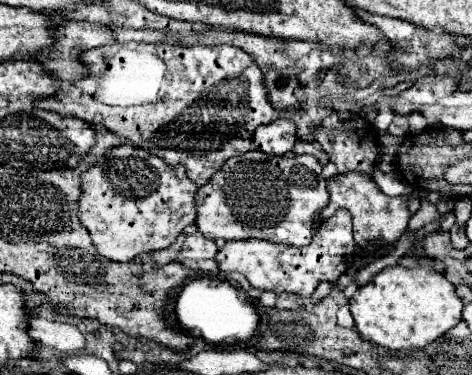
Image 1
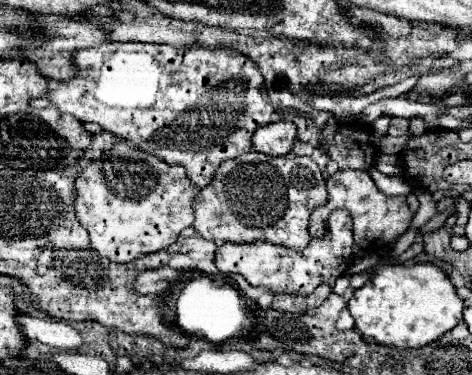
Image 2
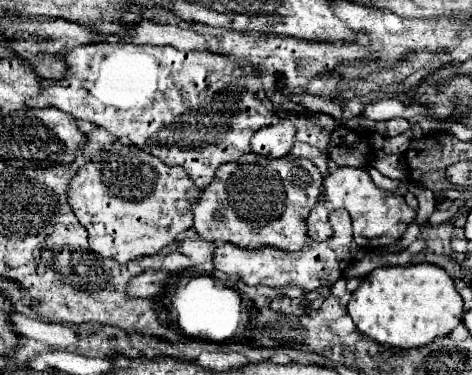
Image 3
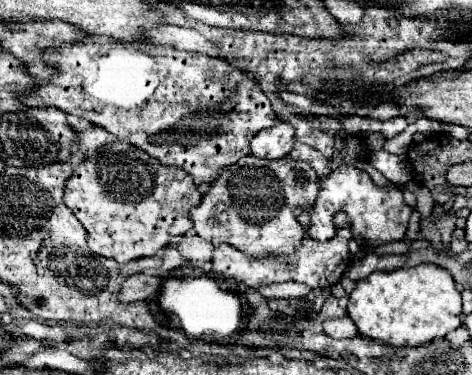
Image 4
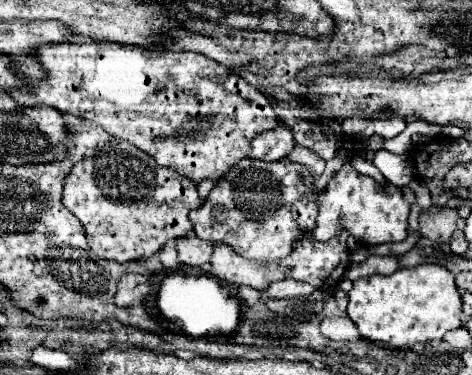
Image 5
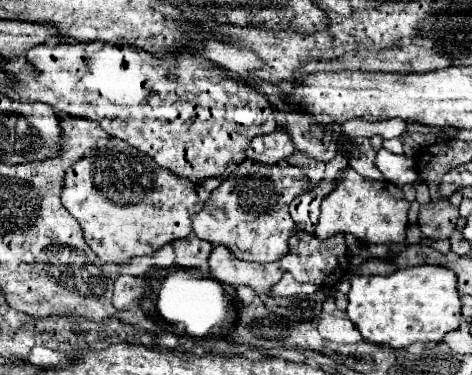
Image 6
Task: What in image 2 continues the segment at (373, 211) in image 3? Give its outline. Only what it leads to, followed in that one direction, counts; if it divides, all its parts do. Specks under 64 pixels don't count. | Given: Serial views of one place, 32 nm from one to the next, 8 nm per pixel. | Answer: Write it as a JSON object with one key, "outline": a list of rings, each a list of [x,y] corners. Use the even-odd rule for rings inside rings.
{"outline":[[[364,170],[336,172],[334,176],[330,176],[326,180],[326,188],[328,188],[328,202],[312,212],[312,220],[310,220],[312,238],[324,234],[324,222],[328,220],[328,216],[334,210],[346,208],[352,214],[352,220],[354,220],[354,240],[356,240],[356,244],[364,250],[376,250],[376,248],[392,246],[396,242],[396,238],[400,238],[408,230],[410,220],[414,216],[410,212],[404,196],[396,196],[396,198],[386,196],[384,192],[380,192],[376,188],[374,180]]]}

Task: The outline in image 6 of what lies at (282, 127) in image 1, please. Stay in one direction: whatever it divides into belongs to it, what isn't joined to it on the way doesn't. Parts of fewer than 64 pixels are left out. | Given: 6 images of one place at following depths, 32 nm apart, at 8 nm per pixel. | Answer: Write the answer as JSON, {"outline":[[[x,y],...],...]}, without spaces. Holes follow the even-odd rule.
{"outline":[[[276,128],[276,132],[256,136],[246,150],[246,158],[264,162],[264,164],[278,164],[286,160],[292,152],[294,152],[294,142],[288,130]]]}

